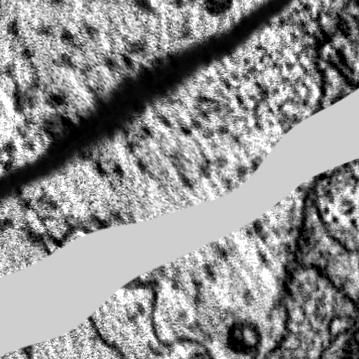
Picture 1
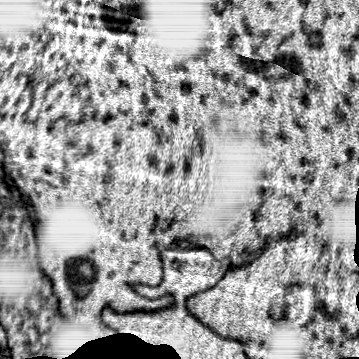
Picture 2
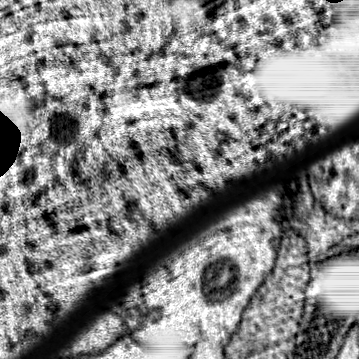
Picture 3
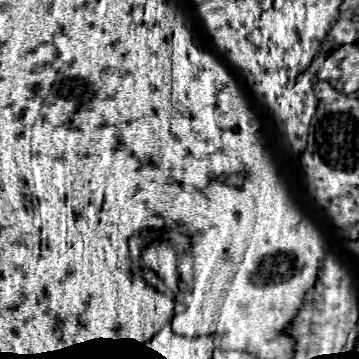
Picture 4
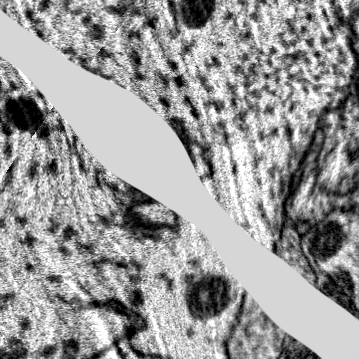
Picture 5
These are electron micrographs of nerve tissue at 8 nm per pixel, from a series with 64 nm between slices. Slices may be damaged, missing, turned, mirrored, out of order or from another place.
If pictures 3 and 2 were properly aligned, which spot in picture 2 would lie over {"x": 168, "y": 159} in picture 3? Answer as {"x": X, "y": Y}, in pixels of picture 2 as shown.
{"x": 165, "y": 90}

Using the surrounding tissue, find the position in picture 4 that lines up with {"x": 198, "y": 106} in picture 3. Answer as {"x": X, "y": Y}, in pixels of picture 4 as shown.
{"x": 202, "y": 62}

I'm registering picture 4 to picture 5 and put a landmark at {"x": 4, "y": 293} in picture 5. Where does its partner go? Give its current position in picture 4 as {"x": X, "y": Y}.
{"x": 68, "y": 261}

